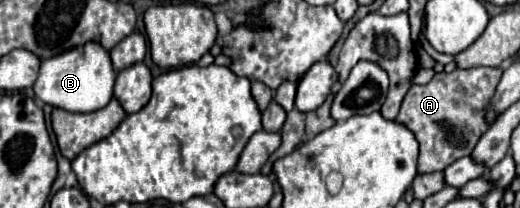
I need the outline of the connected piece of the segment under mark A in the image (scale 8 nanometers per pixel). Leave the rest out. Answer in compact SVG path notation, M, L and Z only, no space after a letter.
M472 67L456 69L452 73L436 73L426 85L412 85L402 101L396 121L414 131L420 143L418 173L444 171L460 157L468 157L478 139L488 131L486 119L492 95L502 77L502 67Z

